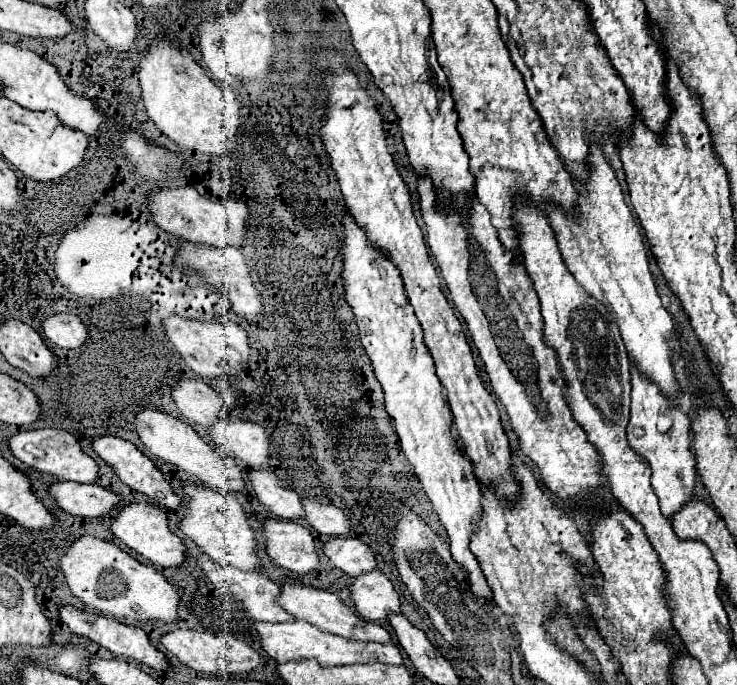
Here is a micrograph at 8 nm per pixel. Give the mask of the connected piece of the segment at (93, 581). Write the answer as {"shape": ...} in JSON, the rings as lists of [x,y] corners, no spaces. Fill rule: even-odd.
{"shape":[[[83,535],[67,547],[67,551],[59,559],[59,565],[71,593],[93,611],[115,619],[149,619],[159,625],[177,619],[177,589],[169,585],[163,573],[159,573],[155,567],[139,563],[129,553],[121,551],[115,543]]]}

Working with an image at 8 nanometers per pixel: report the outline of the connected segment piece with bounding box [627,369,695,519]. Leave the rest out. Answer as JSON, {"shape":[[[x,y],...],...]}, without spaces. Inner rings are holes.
{"shape":[[[631,369],[631,419],[627,425],[627,439],[635,453],[651,463],[653,475],[651,485],[659,497],[659,505],[665,517],[673,517],[685,501],[691,499],[695,489],[695,457],[689,449],[691,445],[691,427],[689,417],[681,411],[681,405],[671,405],[653,381],[647,381],[643,373]]]}

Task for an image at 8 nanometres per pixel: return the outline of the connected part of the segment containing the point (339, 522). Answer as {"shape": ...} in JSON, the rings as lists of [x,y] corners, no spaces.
{"shape":[[[303,499],[305,521],[323,537],[341,537],[351,531],[349,519],[345,517],[343,509],[333,505],[321,505],[309,499]]]}

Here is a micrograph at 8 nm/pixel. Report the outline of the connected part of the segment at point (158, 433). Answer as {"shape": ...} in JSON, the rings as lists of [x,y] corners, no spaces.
{"shape":[[[145,409],[141,413],[137,413],[135,417],[135,429],[145,445],[145,449],[149,449],[155,457],[169,461],[173,465],[177,465],[181,471],[185,471],[189,475],[189,479],[193,479],[199,485],[209,485],[209,487],[217,487],[217,489],[227,489],[227,491],[241,491],[243,489],[243,481],[241,481],[241,467],[235,461],[223,459],[219,457],[195,431],[191,425],[187,425],[185,421],[167,415],[163,411],[157,409]]]}

